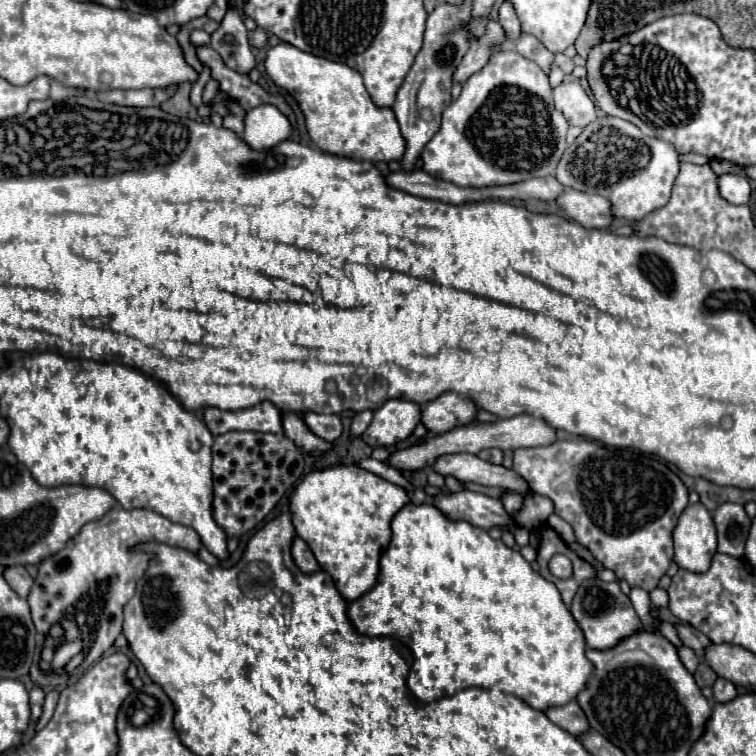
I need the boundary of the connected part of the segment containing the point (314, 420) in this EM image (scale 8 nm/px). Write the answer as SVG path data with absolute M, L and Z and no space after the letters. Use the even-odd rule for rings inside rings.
M303 412L303 420L305 424L309 426L309 430L327 440L327 442L333 442L341 436L341 420L337 414L317 414L317 412Z

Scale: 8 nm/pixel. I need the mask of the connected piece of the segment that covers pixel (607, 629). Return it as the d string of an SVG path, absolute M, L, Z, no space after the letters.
M591 578L579 586L579 590L571 602L571 616L575 618L575 622L583 630L587 646L597 648L597 650L605 650L609 646L615 646L621 638L625 638L641 628L641 622L631 606L631 600L629 600L629 596L625 596L619 590L619 584L617 582L603 582L599 578Z

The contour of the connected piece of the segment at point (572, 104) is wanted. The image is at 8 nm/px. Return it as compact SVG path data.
M563 80L557 88L553 88L553 100L571 126L587 126L597 118L593 100L575 80Z

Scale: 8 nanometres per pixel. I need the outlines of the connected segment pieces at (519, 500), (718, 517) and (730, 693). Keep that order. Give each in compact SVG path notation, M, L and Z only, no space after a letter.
M503 494L501 500L503 500L503 506L505 506L505 510L509 514L515 514L523 504L523 496L521 494Z
M725 502L713 512L713 522L717 528L717 550L735 558L743 558L745 542L749 534L751 520L741 504Z
M717 678L715 684L713 684L713 696L715 696L717 702L729 702L729 698L737 696L737 690L729 680Z

